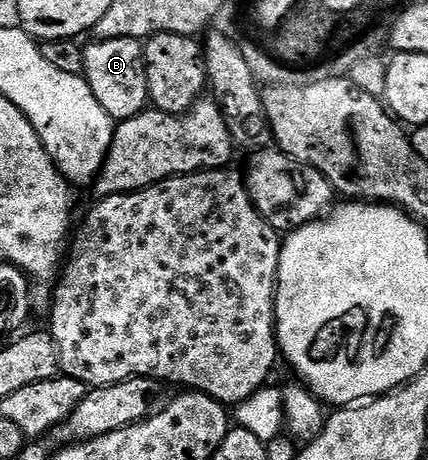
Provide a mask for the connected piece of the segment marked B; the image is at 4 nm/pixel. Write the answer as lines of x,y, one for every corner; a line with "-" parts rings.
114,37
108,41
95,39
92,42
92,45
88,44
83,51
82,76
87,78
93,95
97,95
97,103
101,103
101,107
105,107
111,120
116,123
128,121
130,117
136,117
138,113
144,112
149,105
147,71
143,67
144,42
137,37

